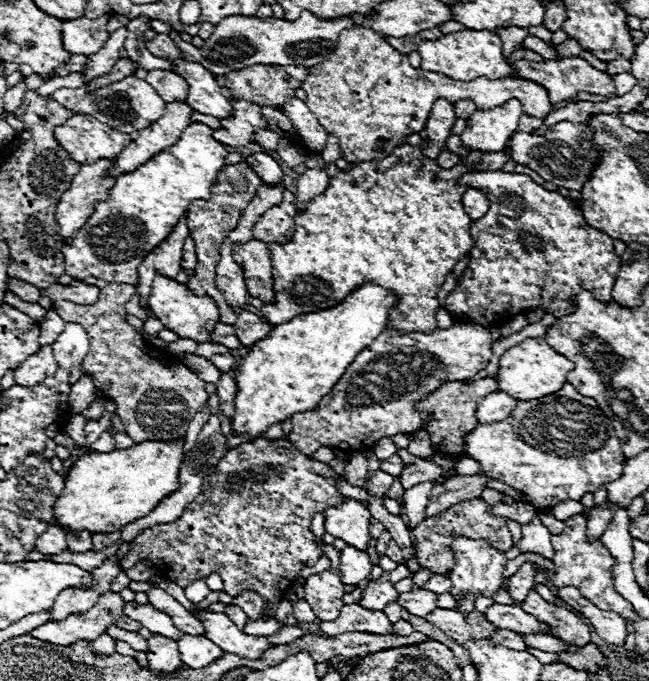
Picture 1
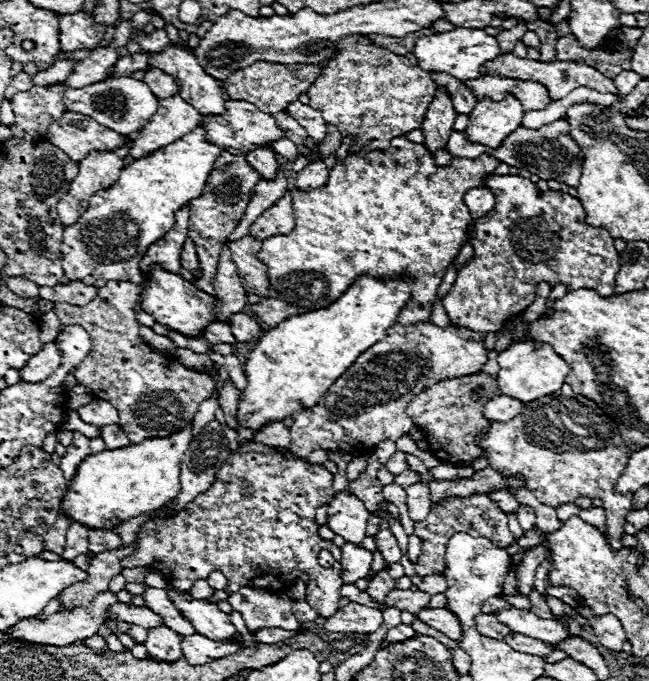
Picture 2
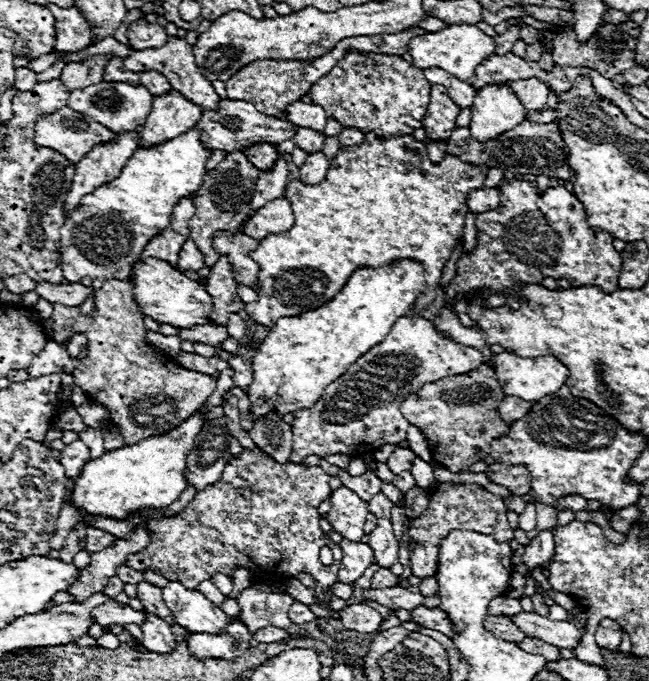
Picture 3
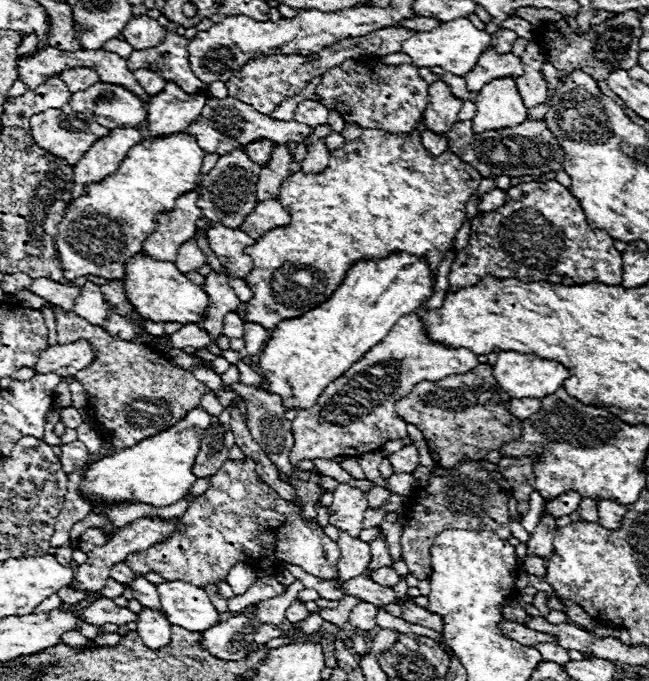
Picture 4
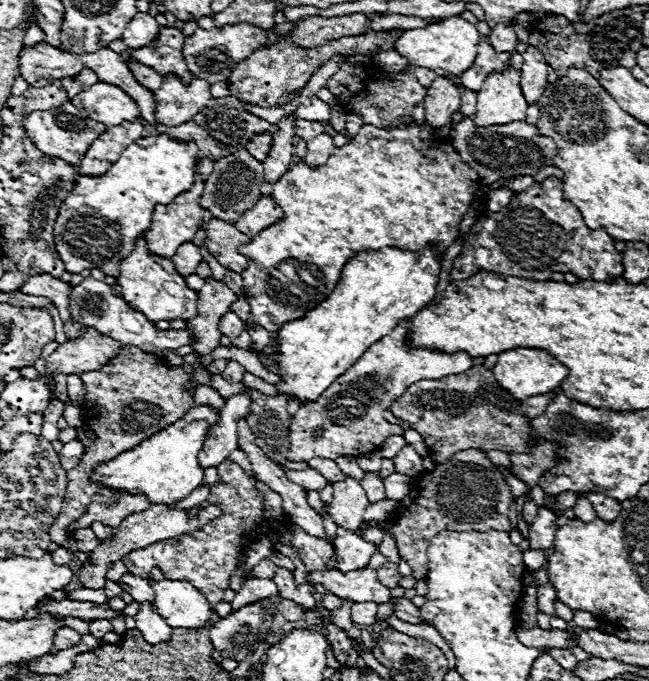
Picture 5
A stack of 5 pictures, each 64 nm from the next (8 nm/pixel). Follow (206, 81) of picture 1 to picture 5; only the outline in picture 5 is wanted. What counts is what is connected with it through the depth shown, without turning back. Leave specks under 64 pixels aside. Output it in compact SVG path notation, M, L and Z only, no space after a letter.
M160 26L160 36L156 36L156 40L146 48L134 50L134 58L154 68L160 74L174 72L184 82L190 82L192 74L188 72L186 62L182 58L182 44L184 44L184 34L178 28Z

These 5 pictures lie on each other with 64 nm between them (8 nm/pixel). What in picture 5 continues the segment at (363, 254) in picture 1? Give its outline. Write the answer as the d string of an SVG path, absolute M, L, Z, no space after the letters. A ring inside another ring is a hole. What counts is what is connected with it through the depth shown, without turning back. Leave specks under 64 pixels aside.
M362 126L356 138L334 150L324 166L308 166L300 158L294 166L284 172L278 184L272 188L272 200L276 200L284 212L284 218L262 230L248 244L240 248L240 254L248 256L248 268L242 274L244 290L250 298L250 316L246 326L262 326L264 330L276 334L286 322L304 318L306 312L316 308L334 290L340 272L350 256L358 250L378 250L384 246L396 246L402 250L422 250L426 244L438 244L448 248L460 236L458 224L468 212L476 192L480 188L480 176L460 160L460 154L448 142L432 142L420 138L420 128L400 128L382 130L372 126ZM286 258L296 258L300 262L310 262L318 266L322 278L318 286L284 282L272 276L272 270Z

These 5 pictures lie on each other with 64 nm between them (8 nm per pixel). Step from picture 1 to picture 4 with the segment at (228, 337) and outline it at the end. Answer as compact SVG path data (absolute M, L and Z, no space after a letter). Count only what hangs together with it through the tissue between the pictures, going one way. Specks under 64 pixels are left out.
M186 324L186 326L182 326L178 332L166 334L164 338L170 340L170 344L172 344L174 348L184 348L184 346L204 348L206 344L212 342L212 338L208 336L208 332L200 330L196 324Z

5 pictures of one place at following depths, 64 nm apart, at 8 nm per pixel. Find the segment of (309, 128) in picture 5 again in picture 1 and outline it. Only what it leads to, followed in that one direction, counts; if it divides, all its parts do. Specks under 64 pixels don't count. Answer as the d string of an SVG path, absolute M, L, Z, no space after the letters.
M232 100L232 110L232 116L228 120L220 120L220 128L214 130L214 136L220 140L220 144L240 148L254 142L256 130L270 130L256 104L246 100Z

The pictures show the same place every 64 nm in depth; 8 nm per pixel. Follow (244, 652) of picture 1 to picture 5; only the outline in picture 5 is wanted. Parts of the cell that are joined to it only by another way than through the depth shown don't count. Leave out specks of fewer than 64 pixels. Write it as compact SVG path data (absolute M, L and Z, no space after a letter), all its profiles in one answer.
M148 580L154 590L154 606L172 628L200 628L210 622L212 610L206 598L184 580Z

